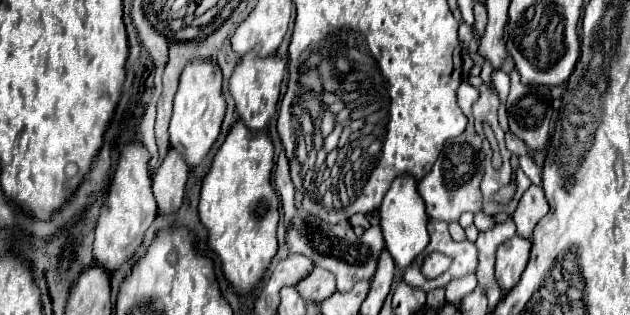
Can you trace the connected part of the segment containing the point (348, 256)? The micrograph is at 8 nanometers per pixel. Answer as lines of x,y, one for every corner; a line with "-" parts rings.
296,194
296,208
298,208
298,214
294,216
294,220
290,224
290,230
288,230
288,236
286,236
290,252
304,254
304,256
314,260
314,266
320,266
320,268
332,272
336,276
340,292
346,292
356,282
370,280
374,276
378,258
380,258
380,254
386,246
384,236
382,236
382,228
378,224
370,226
362,236
356,236
348,224
330,226
324,220
320,220
318,216
302,214
300,194

